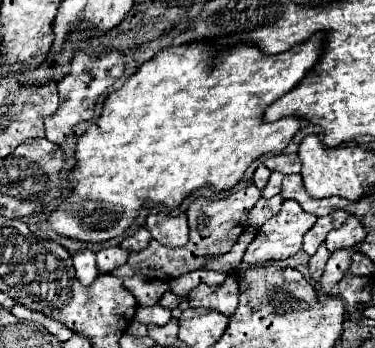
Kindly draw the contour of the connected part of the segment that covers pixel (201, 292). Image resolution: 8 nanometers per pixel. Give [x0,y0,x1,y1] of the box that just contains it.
[189,276,239,316]

